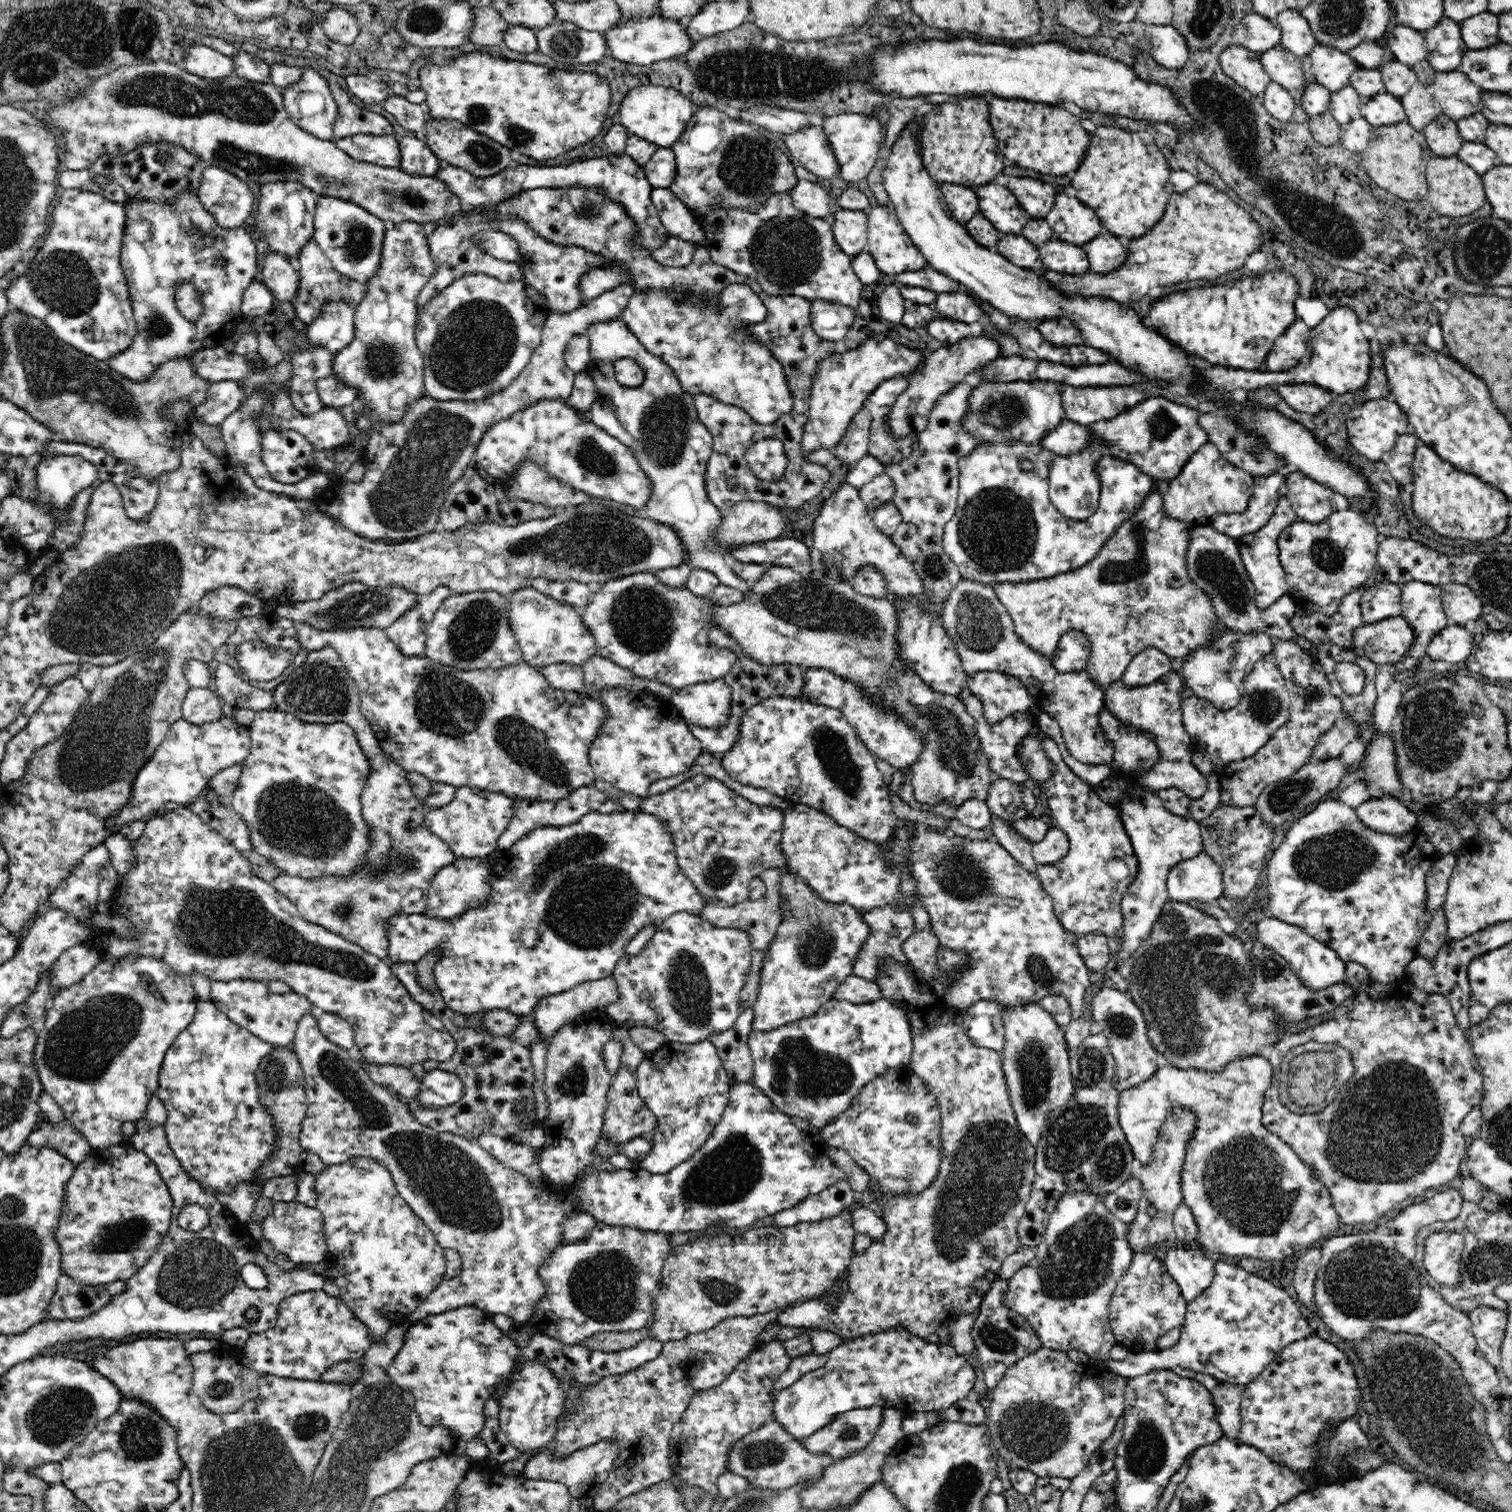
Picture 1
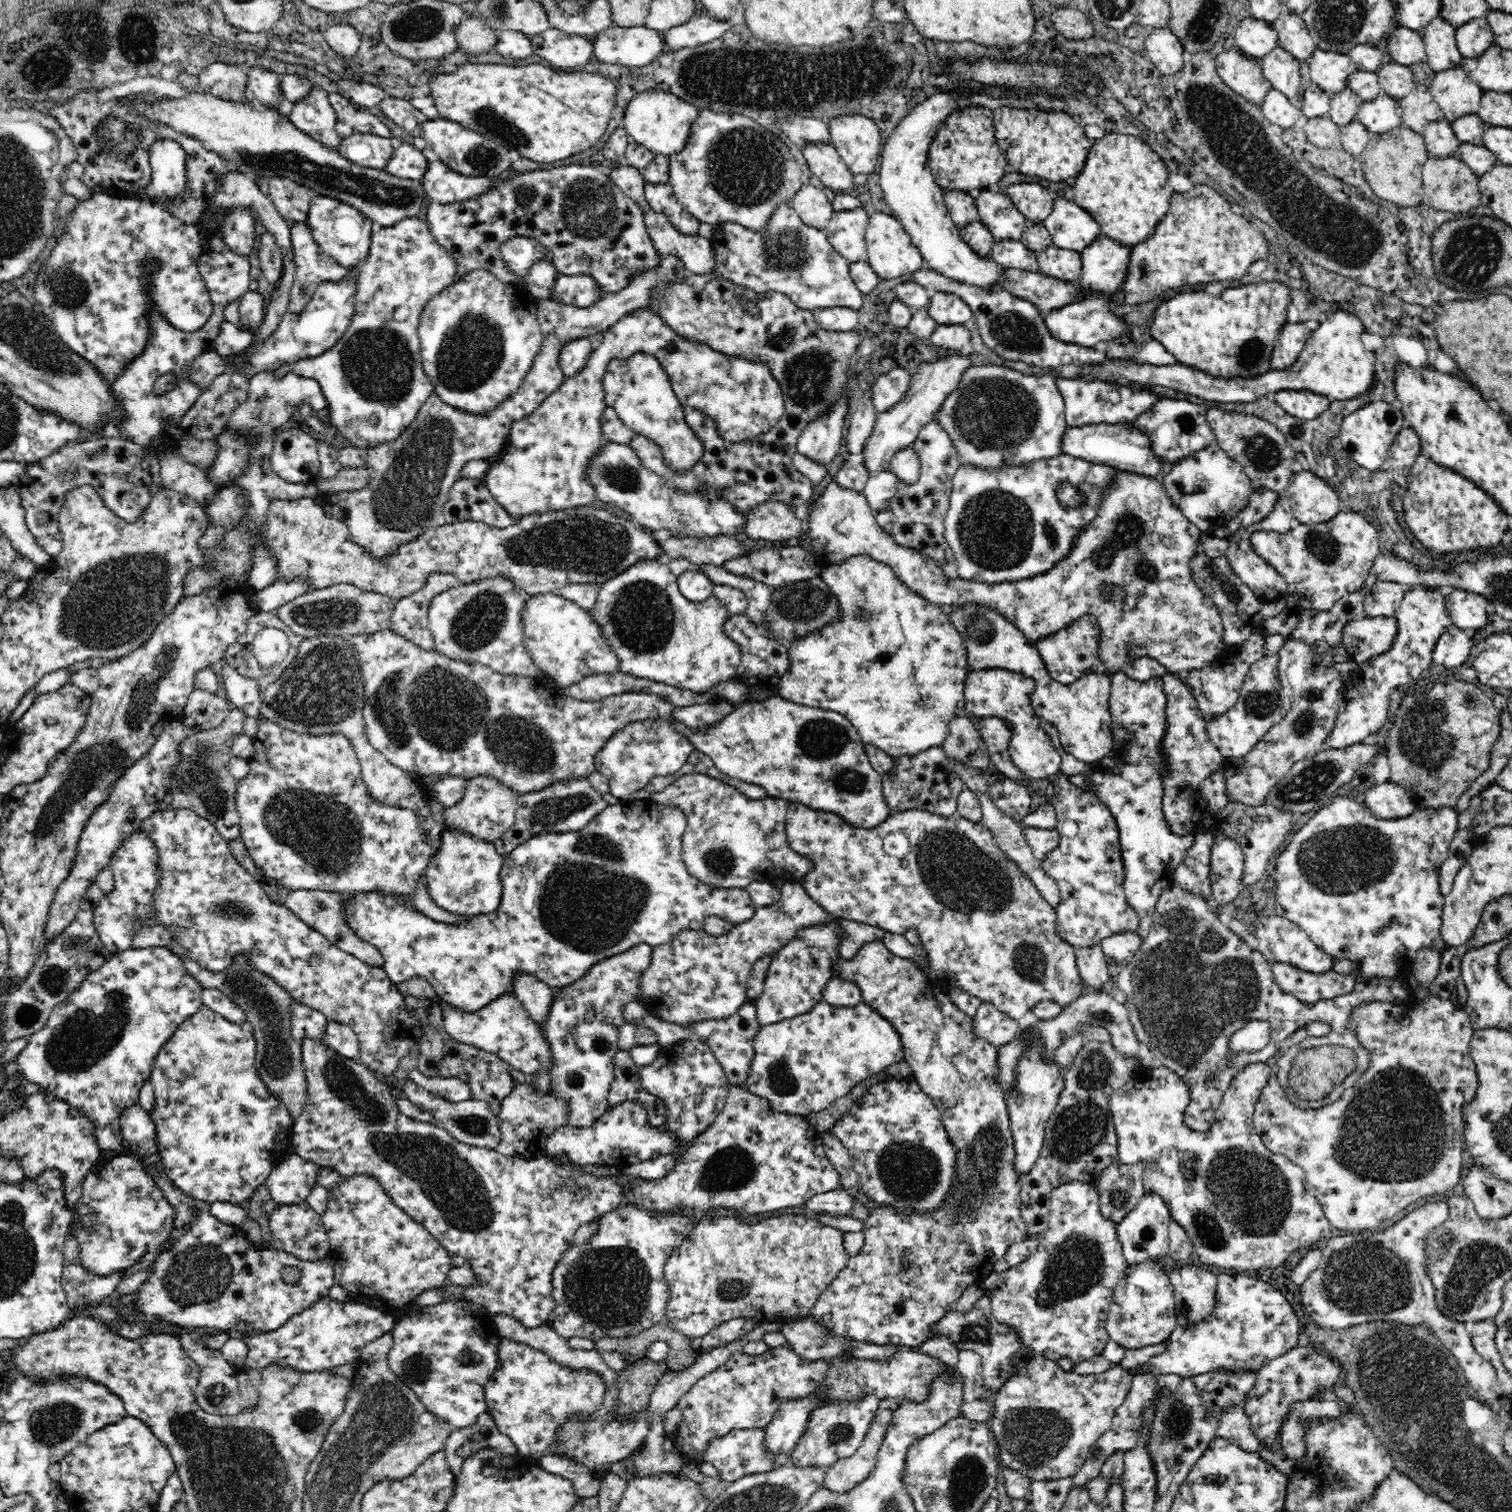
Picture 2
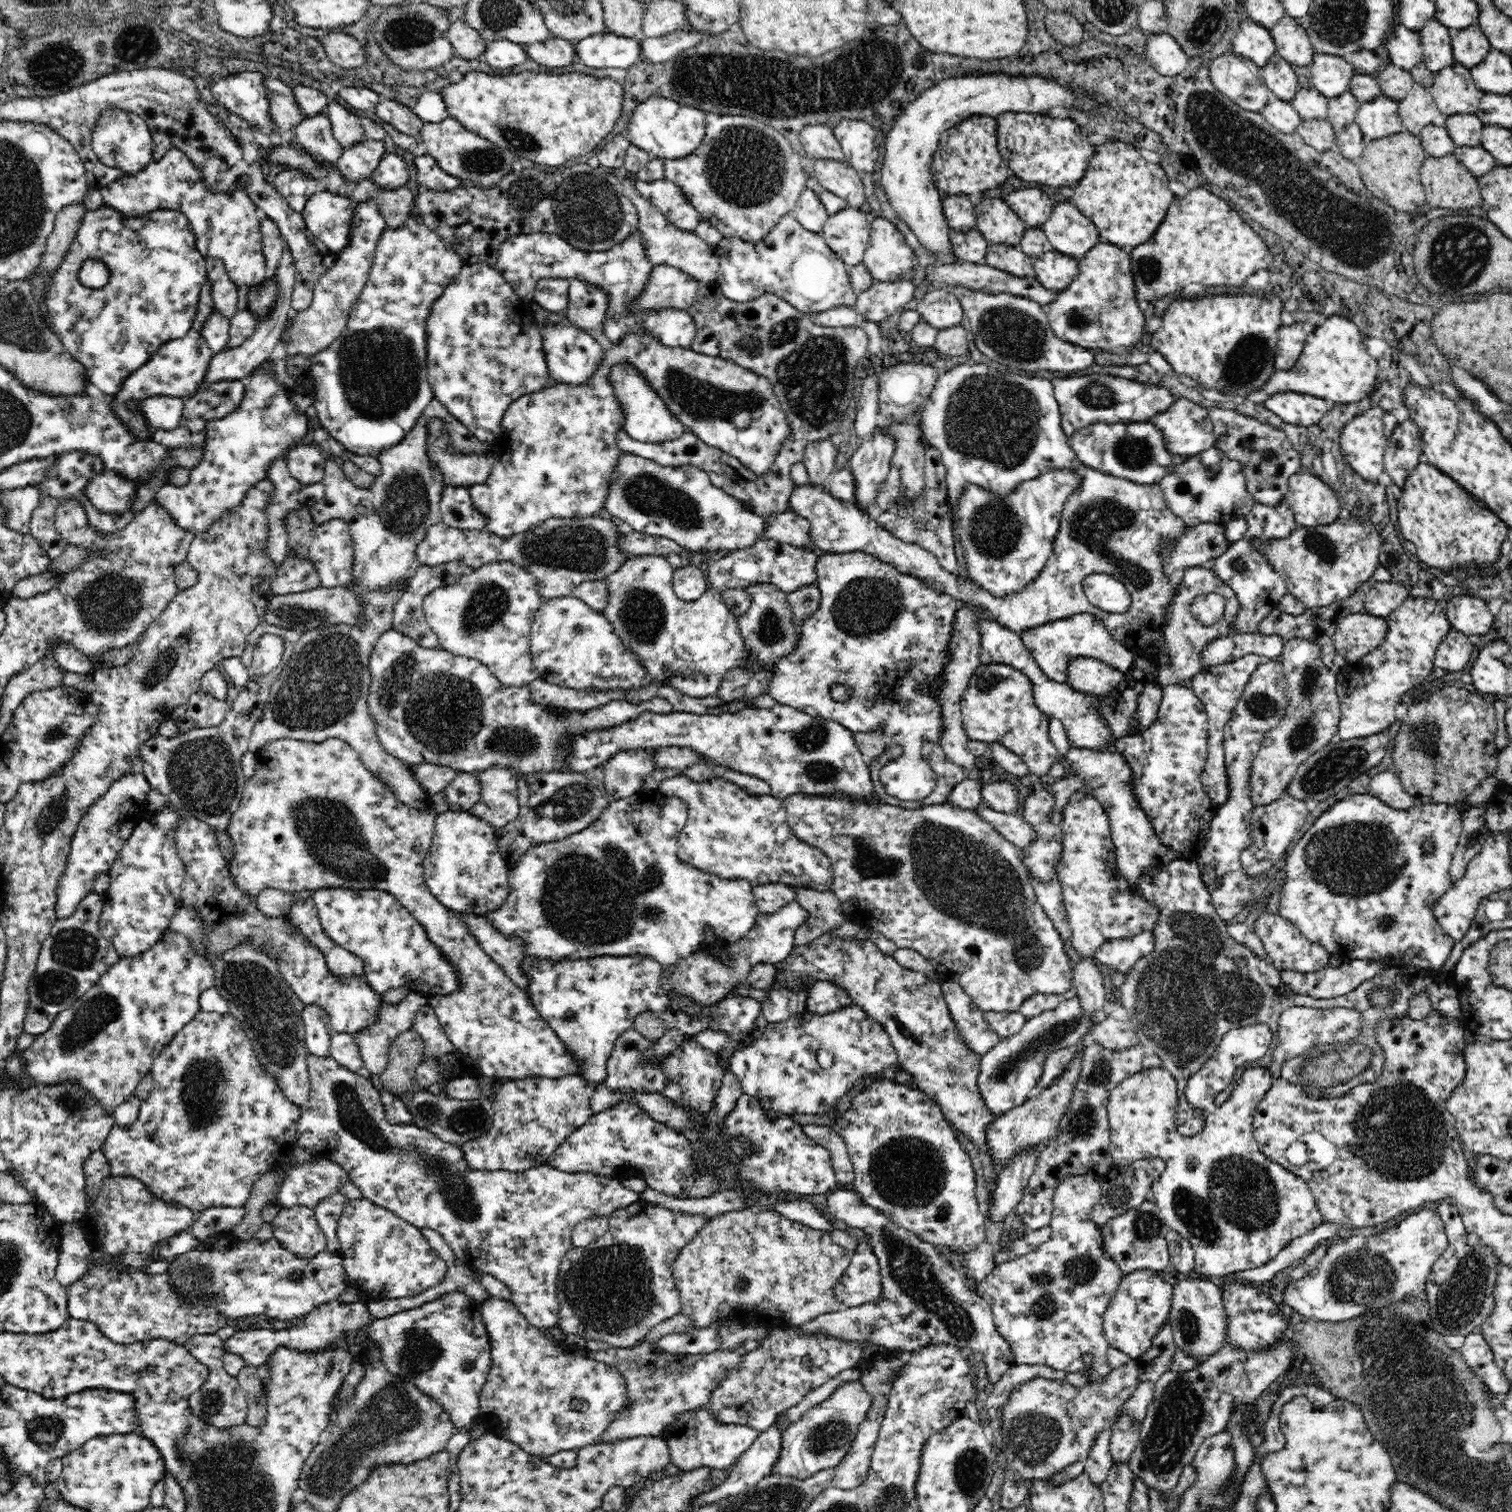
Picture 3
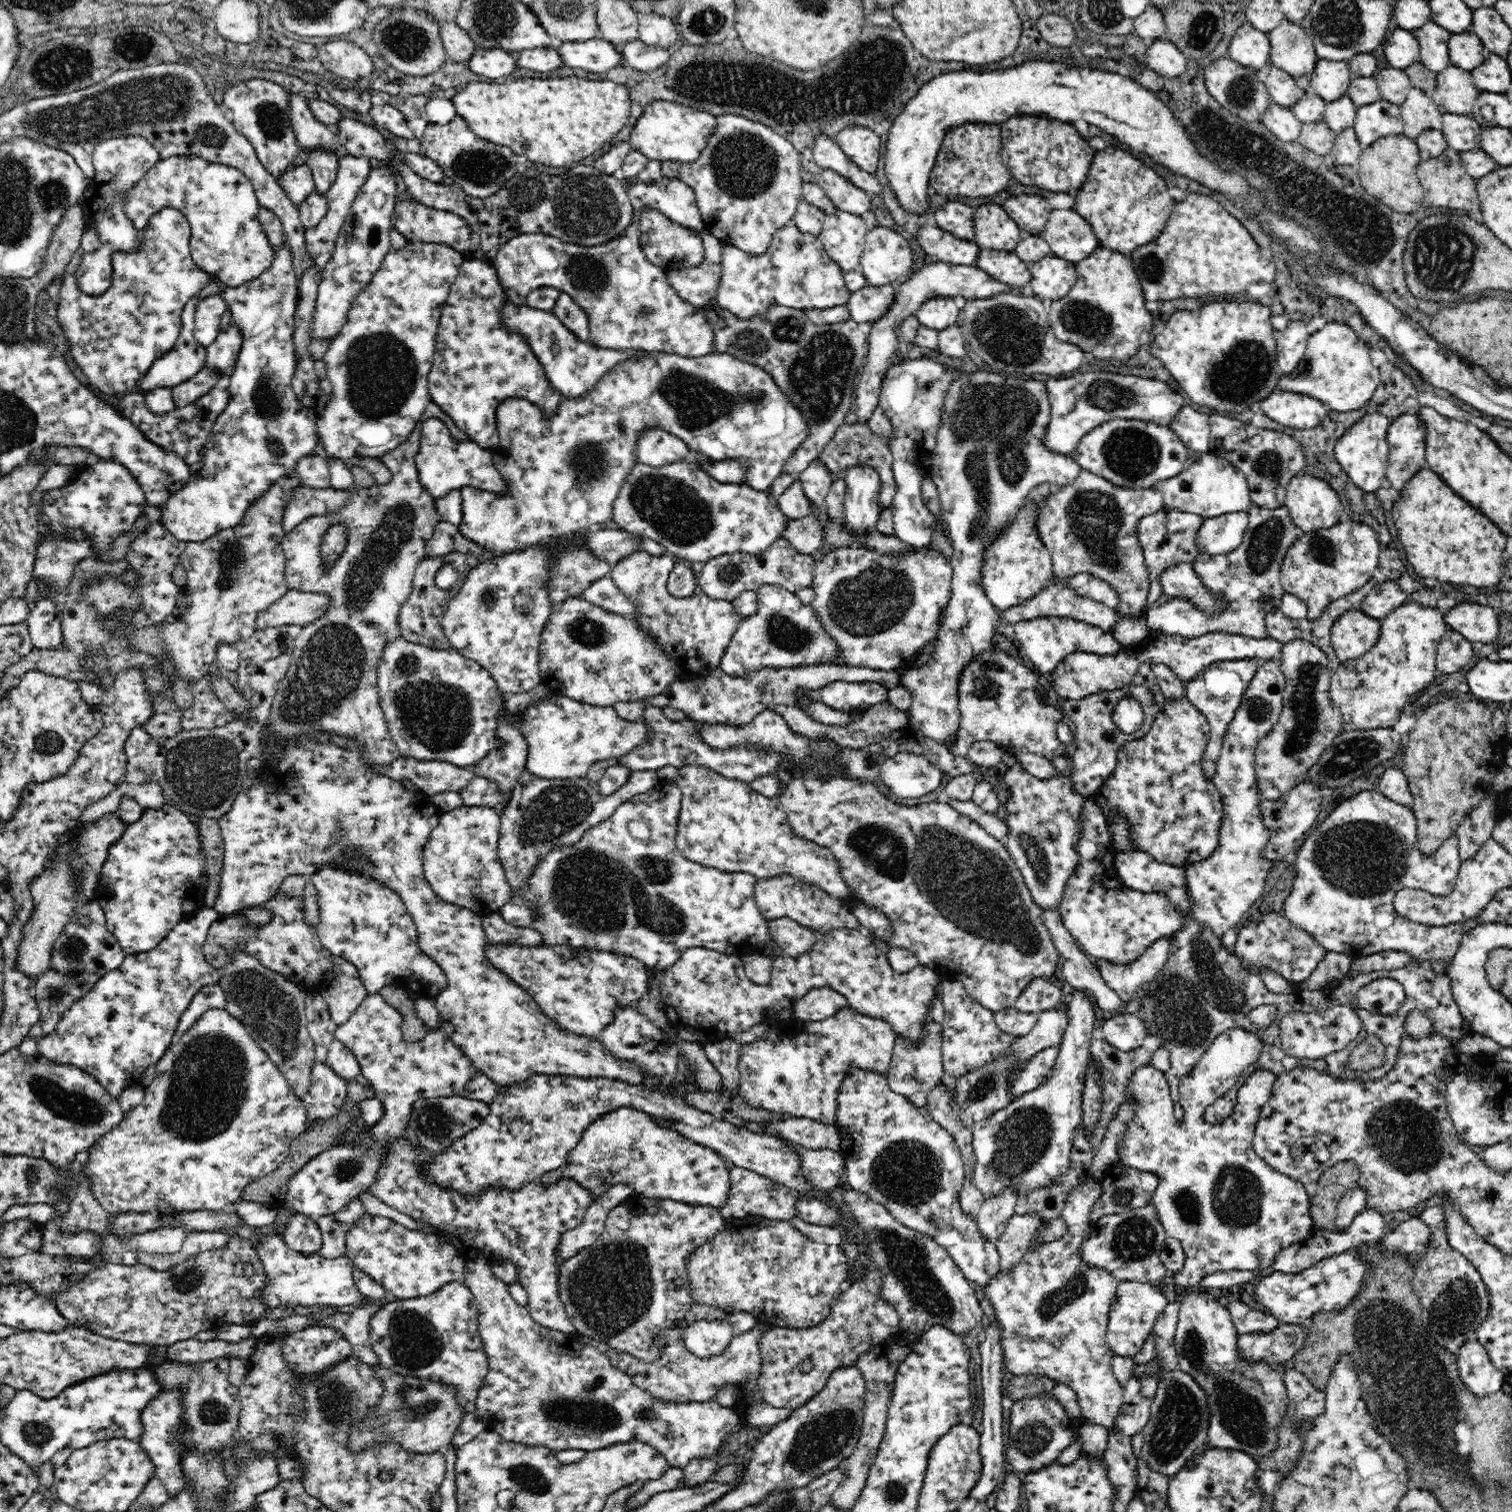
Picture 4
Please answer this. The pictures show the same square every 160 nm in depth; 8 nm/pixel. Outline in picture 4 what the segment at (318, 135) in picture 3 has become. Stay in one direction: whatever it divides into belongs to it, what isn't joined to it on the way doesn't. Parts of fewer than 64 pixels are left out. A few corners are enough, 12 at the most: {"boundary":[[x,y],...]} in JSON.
{"boundary":[[330,150],[307,152],[315,192],[325,195],[334,184],[339,157]]}

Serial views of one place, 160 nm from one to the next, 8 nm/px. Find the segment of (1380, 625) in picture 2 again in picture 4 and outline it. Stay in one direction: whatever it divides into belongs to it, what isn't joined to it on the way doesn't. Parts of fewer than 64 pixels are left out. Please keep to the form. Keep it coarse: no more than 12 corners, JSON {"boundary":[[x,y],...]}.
{"boundary":[[1353,609],[1330,632],[1336,656],[1351,661],[1376,645],[1380,620]]}

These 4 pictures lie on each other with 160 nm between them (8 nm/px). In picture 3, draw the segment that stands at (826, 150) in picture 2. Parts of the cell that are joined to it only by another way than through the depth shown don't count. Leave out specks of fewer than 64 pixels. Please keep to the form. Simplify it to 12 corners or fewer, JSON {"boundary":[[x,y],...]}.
{"boundary":[[814,161],[812,176],[823,189],[860,209],[864,185],[851,166]]}

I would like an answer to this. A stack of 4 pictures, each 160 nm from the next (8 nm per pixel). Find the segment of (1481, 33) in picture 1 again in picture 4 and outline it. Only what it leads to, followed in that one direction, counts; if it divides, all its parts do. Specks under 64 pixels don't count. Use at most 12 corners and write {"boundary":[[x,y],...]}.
{"boundary":[[1473,30],[1452,34],[1451,64],[1467,71],[1488,54]]}

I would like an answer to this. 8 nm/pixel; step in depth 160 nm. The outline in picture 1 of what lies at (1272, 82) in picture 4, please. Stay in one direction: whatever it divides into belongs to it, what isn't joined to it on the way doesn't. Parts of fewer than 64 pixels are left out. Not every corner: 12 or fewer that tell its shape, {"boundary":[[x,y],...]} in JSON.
{"boundary":[[1278,44],[1261,53],[1271,81],[1303,88],[1301,57]]}

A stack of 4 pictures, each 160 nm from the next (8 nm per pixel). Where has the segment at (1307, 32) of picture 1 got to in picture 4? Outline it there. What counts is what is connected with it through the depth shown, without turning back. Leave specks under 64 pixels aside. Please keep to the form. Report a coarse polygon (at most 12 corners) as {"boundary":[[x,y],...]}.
{"boundary":[[1284,18],[1267,32],[1270,60],[1295,78],[1318,62],[1308,33]]}

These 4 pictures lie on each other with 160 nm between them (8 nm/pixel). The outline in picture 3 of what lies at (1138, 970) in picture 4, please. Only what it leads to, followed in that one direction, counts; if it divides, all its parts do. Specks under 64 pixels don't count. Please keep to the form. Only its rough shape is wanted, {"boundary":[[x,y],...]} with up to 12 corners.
{"boundary":[[1154,935],[1104,943],[1093,957],[1126,976],[1154,948]]}

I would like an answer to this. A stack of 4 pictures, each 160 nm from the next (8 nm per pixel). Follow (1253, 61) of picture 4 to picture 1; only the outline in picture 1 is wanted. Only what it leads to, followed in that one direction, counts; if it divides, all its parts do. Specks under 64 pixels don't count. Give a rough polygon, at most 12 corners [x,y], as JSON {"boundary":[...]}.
{"boundary":[[1252,12],[1236,25],[1236,44],[1261,54],[1281,44],[1281,30]]}

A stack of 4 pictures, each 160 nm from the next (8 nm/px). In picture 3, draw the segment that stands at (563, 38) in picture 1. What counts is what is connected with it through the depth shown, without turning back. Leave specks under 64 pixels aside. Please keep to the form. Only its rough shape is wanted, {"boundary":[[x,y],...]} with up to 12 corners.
{"boundary":[[554,36],[529,44],[530,59],[546,68],[568,67],[574,43]]}

